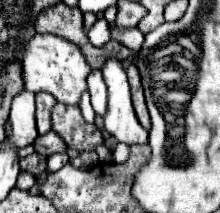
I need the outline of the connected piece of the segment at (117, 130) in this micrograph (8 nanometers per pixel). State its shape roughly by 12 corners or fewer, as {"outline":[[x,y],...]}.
{"outline":[[108,56],[104,128],[118,142],[146,144],[122,62]]}

